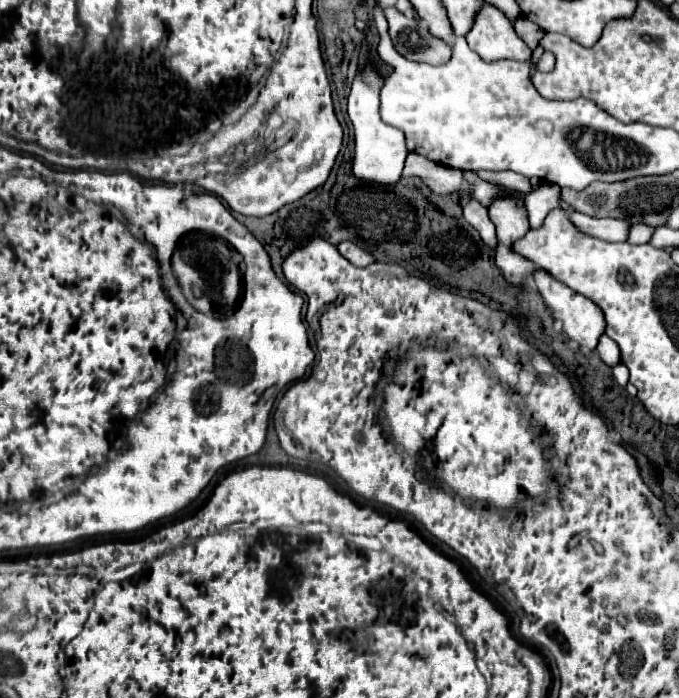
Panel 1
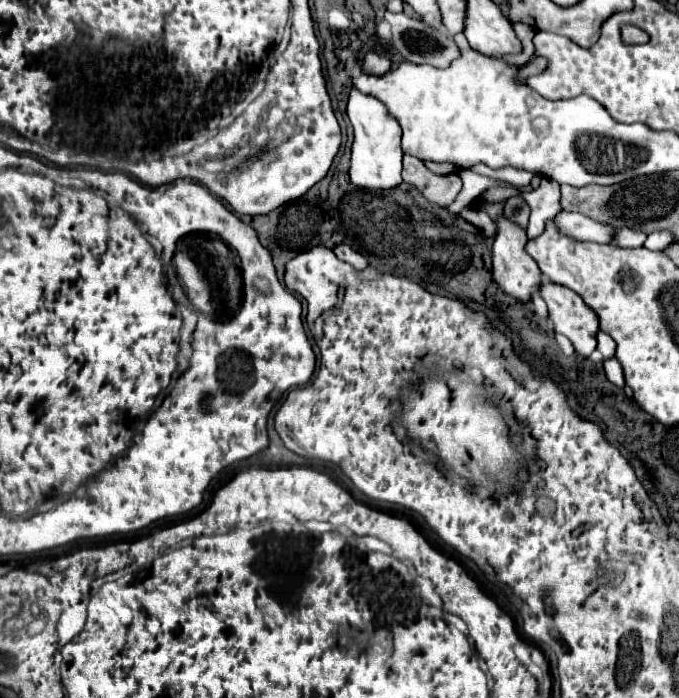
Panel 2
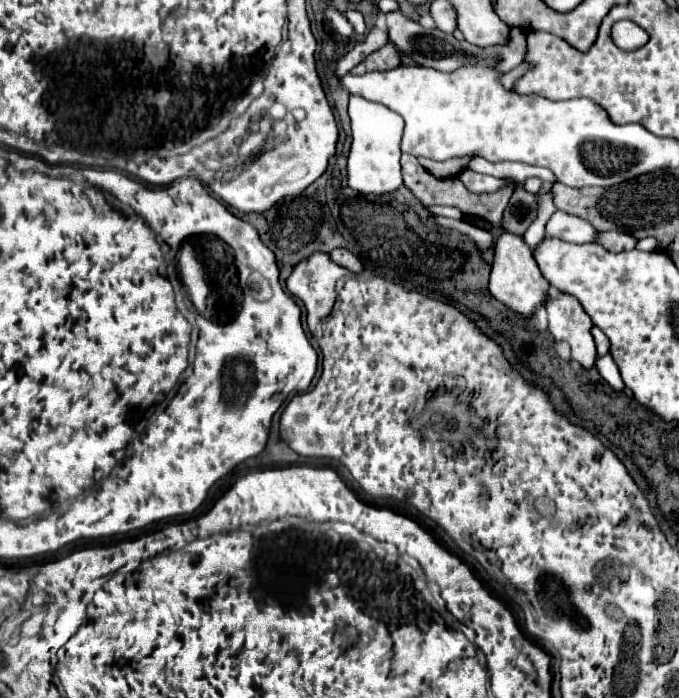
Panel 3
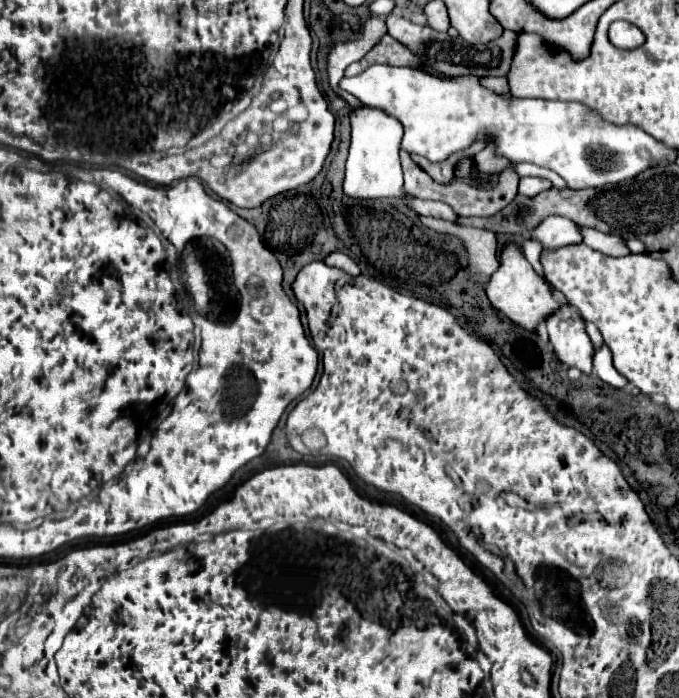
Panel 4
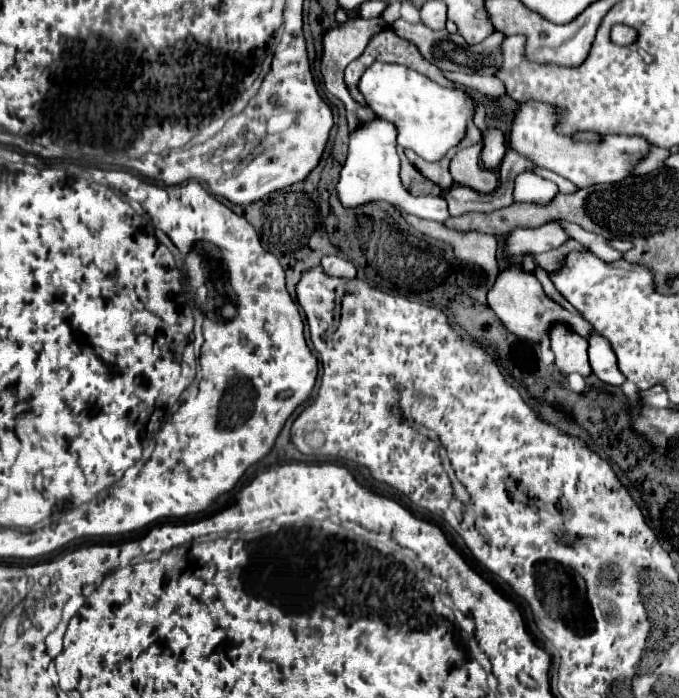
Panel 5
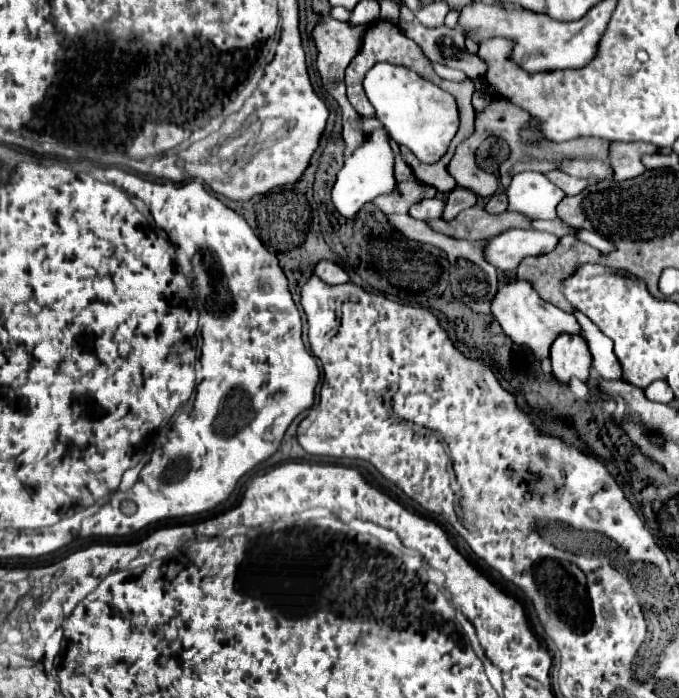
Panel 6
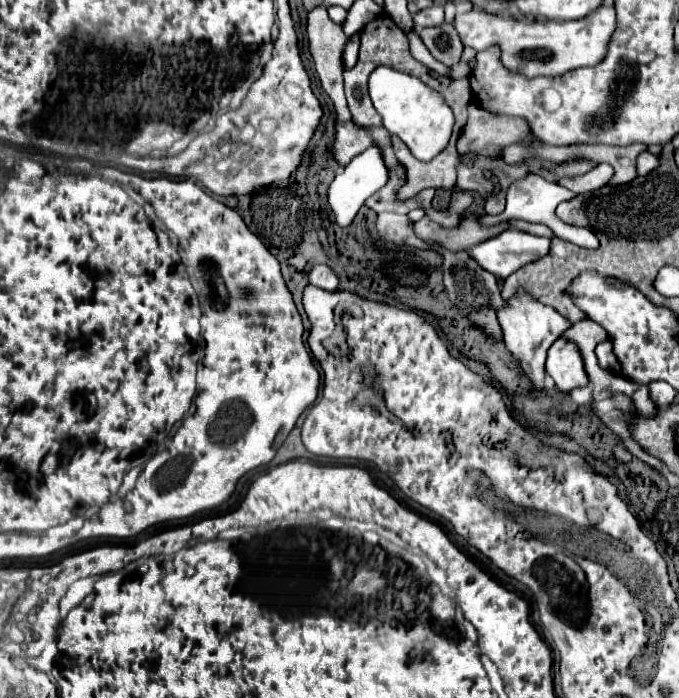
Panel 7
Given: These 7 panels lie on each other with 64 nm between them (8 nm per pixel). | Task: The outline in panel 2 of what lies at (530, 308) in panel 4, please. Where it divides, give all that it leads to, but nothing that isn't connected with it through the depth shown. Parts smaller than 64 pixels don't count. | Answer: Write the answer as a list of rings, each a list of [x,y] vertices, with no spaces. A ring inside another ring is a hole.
[[[502,216],[498,222],[498,234],[492,244],[492,262],[494,262],[492,280],[506,296],[512,296],[520,304],[528,304],[532,300],[532,292],[542,286],[542,272],[534,262],[534,258],[526,252],[526,242],[528,242],[526,230],[512,226],[512,222],[508,222]]]

